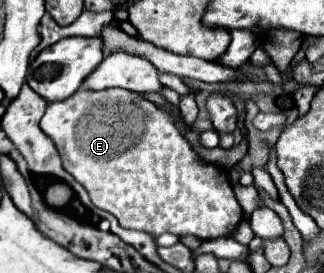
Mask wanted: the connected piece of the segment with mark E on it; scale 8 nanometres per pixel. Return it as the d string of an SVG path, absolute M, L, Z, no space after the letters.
M80 88L64 102L50 102L44 118L40 120L40 128L54 140L64 168L88 190L92 204L114 214L120 226L148 232L154 238L166 232L176 236L192 234L200 240L232 236L244 218L244 212L234 196L228 170L202 160L184 132L178 128L176 120L178 106L158 106L138 92L124 88Z

